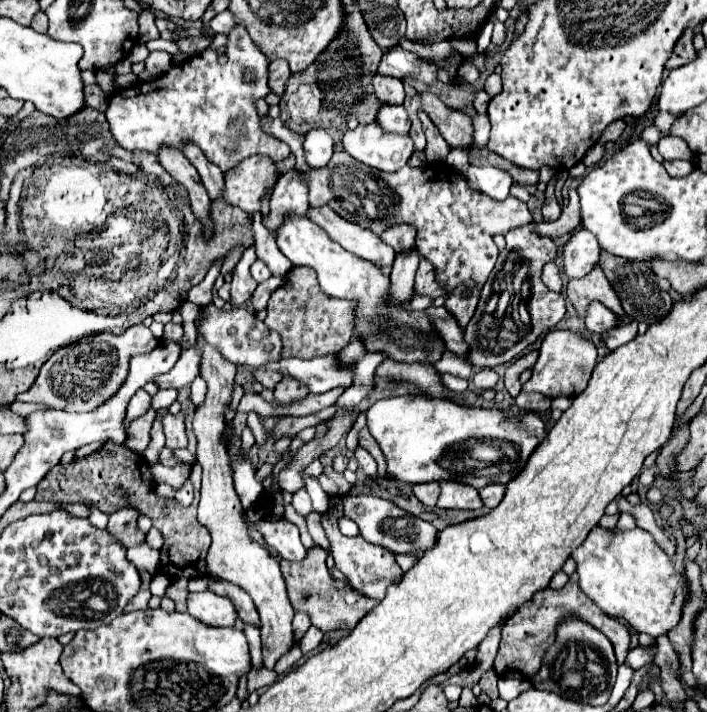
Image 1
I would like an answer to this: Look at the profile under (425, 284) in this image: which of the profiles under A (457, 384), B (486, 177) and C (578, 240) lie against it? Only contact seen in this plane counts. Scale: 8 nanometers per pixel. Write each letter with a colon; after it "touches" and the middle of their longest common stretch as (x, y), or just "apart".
A: apart
B: apart
C: apart

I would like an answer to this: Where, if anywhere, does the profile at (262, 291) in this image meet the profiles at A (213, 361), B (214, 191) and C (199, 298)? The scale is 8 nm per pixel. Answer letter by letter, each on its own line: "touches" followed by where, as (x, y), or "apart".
A: apart
B: apart
C: apart

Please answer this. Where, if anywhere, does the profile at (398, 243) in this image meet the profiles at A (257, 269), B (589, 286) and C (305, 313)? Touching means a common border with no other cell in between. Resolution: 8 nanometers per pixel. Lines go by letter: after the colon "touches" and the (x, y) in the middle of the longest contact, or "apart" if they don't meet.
A: apart
B: apart
C: apart

